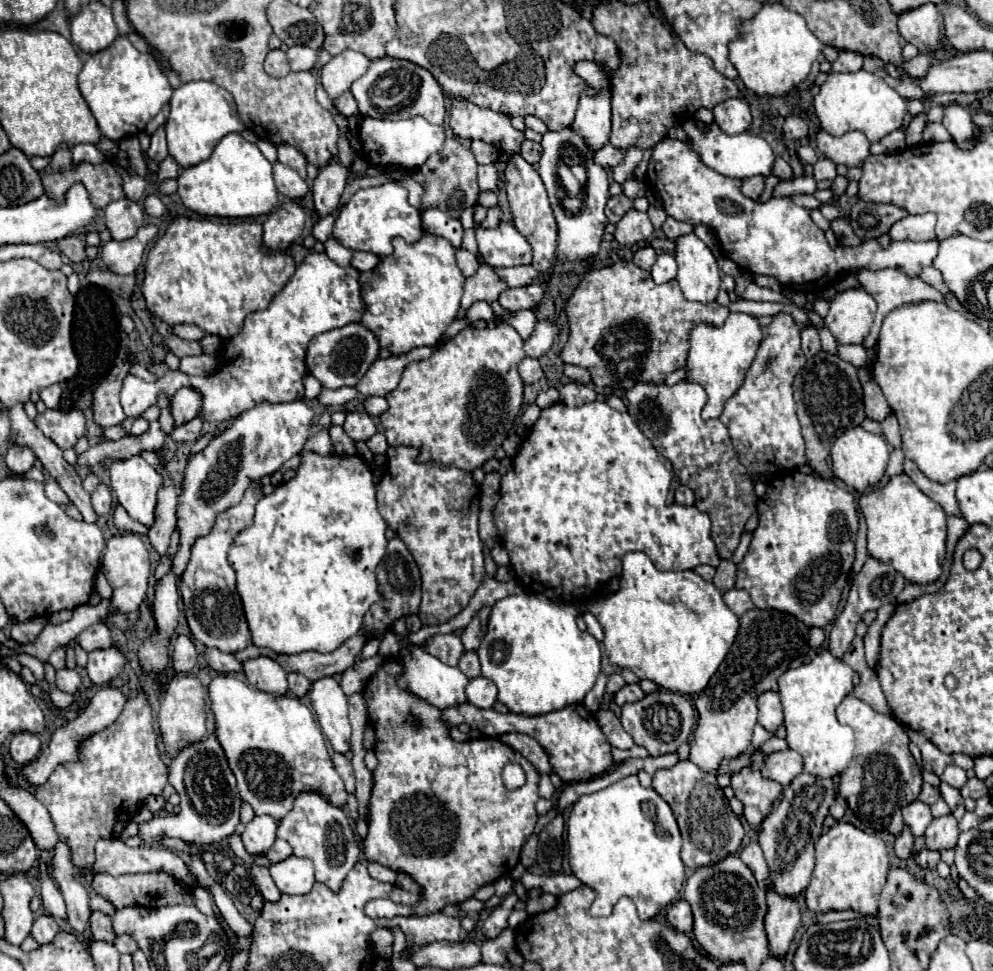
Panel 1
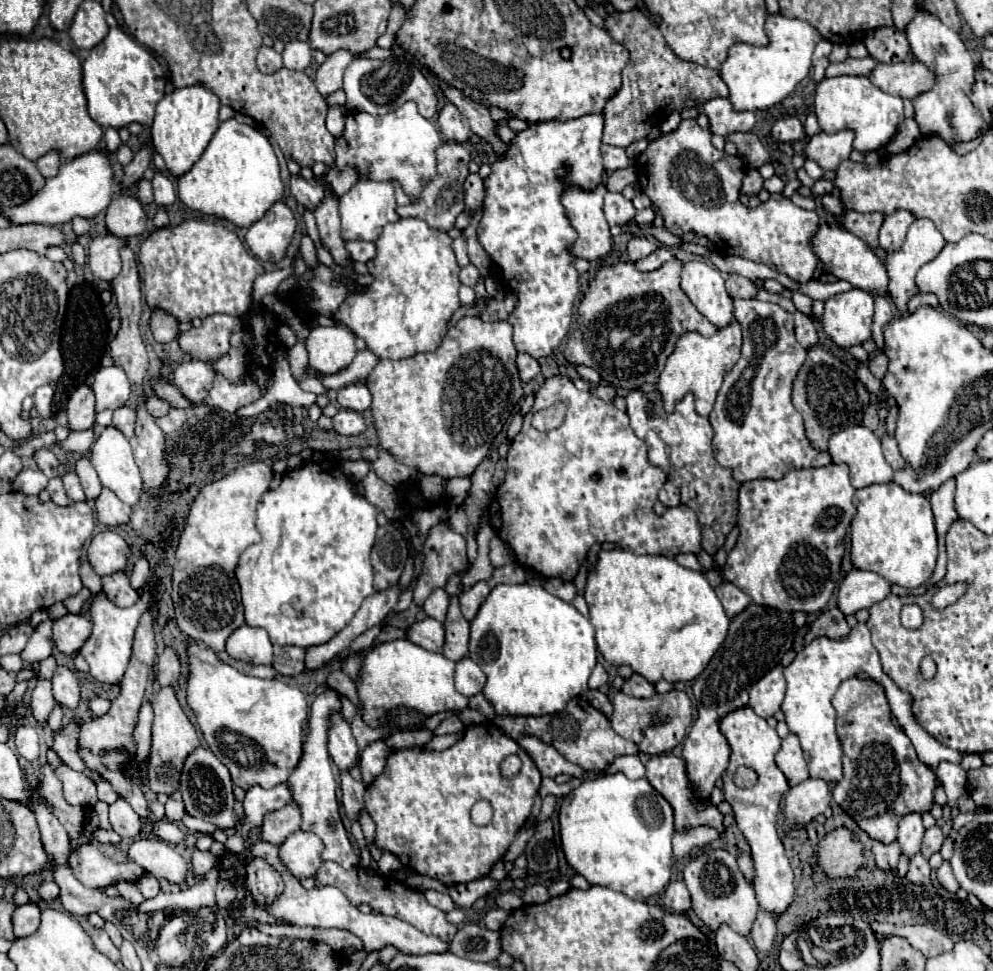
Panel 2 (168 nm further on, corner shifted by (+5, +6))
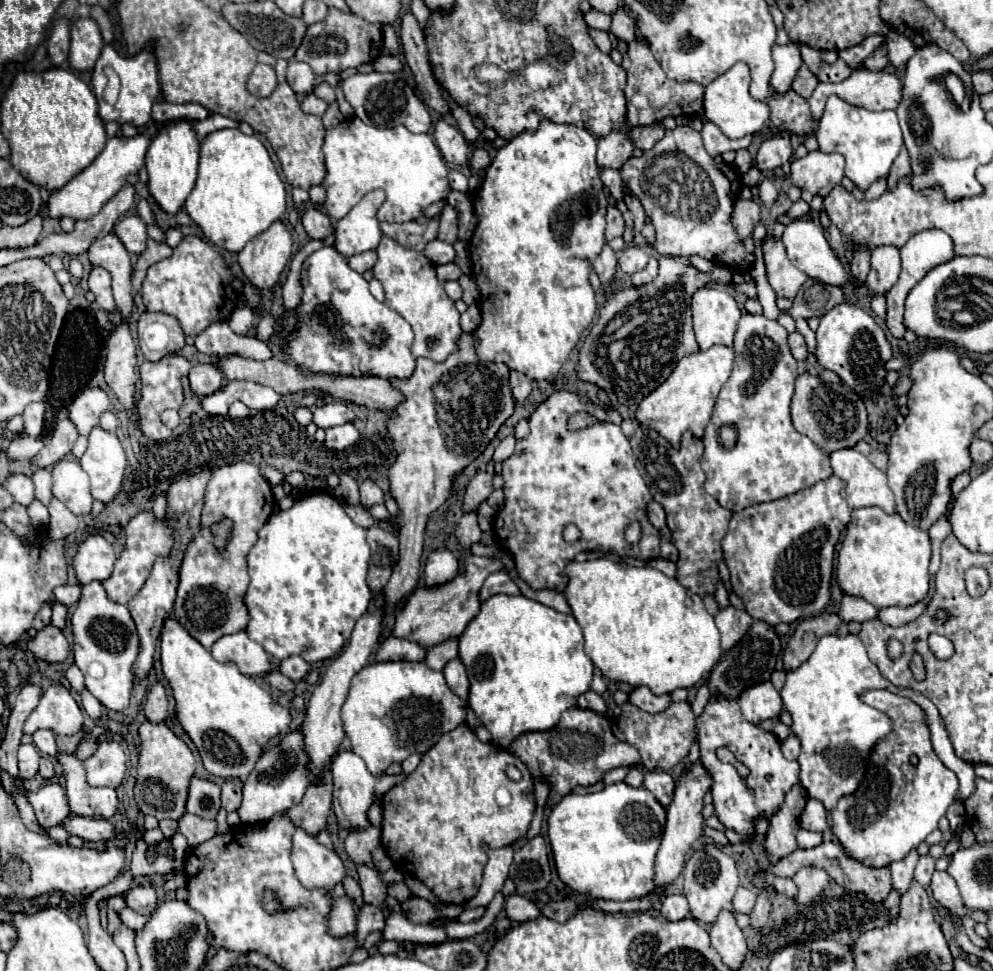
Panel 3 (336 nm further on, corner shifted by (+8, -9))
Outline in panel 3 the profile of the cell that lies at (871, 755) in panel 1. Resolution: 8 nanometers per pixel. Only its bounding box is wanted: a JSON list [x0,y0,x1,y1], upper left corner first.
[832,690,958,868]

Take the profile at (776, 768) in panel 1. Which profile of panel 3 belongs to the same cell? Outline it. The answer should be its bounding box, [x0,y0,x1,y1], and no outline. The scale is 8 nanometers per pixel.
[782,734,800,760]

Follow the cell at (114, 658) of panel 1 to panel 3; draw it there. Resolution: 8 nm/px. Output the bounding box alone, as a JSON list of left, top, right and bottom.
[70,580,140,710]

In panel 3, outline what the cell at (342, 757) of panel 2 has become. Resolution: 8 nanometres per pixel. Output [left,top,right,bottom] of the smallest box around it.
[332,750,404,830]

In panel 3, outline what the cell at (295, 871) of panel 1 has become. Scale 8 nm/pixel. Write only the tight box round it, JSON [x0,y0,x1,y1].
[292,828,346,888]

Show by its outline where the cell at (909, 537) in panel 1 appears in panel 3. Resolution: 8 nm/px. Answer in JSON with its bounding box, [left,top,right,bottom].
[836,508,930,608]

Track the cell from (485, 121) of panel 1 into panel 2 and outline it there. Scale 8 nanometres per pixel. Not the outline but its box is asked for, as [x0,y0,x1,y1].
[439,103,471,143]

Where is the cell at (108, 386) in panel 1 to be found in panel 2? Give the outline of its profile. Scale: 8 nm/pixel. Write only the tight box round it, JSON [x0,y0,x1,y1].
[67,385,95,431]

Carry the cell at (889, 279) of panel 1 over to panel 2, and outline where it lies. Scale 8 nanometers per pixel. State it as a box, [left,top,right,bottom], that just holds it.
[813,223,889,297]

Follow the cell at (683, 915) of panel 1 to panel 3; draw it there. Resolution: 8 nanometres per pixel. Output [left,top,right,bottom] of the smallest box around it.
[660,894,688,922]

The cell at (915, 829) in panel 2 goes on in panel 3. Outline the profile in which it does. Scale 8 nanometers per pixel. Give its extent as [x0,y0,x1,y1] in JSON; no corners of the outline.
[888,850,918,894]

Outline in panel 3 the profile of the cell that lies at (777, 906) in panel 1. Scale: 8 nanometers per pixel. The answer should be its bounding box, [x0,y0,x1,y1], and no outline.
[696,696,800,834]

